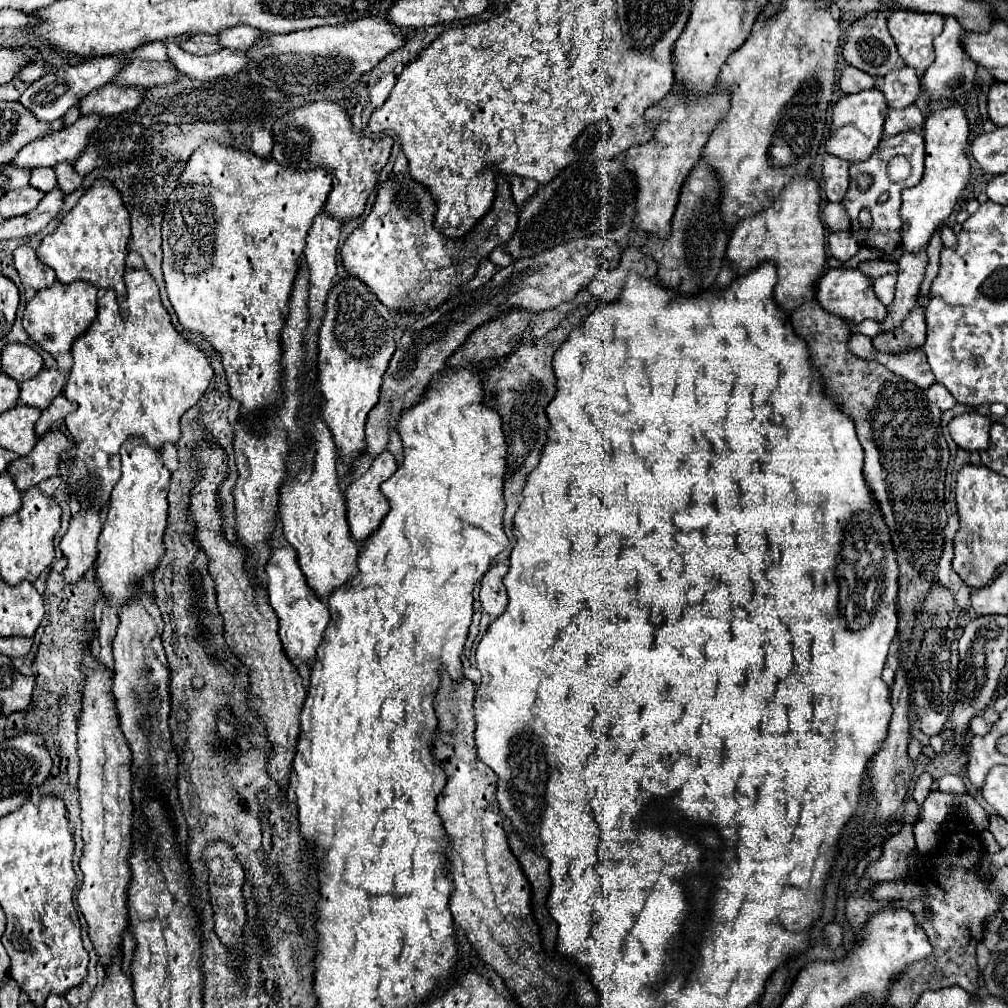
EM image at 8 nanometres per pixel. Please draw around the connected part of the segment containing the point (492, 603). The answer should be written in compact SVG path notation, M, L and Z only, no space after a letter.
M497 563L493 565L481 579L481 591L479 591L479 601L483 605L483 609L497 619L505 607L507 607L507 593L503 587L503 575L507 573L507 563Z

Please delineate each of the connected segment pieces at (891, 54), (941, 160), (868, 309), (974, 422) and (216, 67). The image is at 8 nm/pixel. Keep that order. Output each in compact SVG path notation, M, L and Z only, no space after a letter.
M871 11L865 17L857 19L849 27L845 43L843 43L843 57L845 57L847 63L859 67L861 71L867 71L869 75L877 75L877 77L883 77L885 73L893 71L893 69L905 67L905 61L897 53L897 45L895 45L893 37L891 37L891 33L887 29L885 11Z
M951 103L949 107L933 111L923 127L925 135L925 175L919 185L903 191L901 219L903 219L903 249L919 251L925 247L937 227L945 223L953 211L961 191L967 187L971 177L971 165L965 155L969 123L965 117L965 107L961 103Z
M829 269L817 285L817 301L829 313L835 313L841 319L851 321L851 323L861 323L865 319L883 321L887 317L885 305L877 299L873 291L873 279L861 273L859 269Z
M977 411L963 413L949 421L947 429L953 437L953 441L965 449L965 451L983 451L989 447L989 429L991 419L987 415L981 415Z
M165 41L167 47L167 61L181 73L191 79L209 81L221 75L233 75L239 73L245 67L245 53L243 51L231 51L221 49L211 55L191 55L185 53L175 41Z

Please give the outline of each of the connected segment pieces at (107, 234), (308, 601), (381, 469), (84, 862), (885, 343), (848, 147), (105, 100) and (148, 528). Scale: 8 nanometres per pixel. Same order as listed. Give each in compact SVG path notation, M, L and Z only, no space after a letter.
M97 179L83 193L79 203L61 219L57 229L41 241L37 257L39 261L55 269L57 279L61 283L71 283L81 279L97 285L99 289L113 289L117 293L121 315L127 317L129 311L125 301L123 271L125 271L125 253L129 235L131 235L129 211L121 201L121 193L111 181Z
M281 545L271 551L271 557L265 565L267 573L267 591L269 591L269 603L273 611L279 617L279 637L289 653L289 659L297 663L311 663L315 659L315 651L321 645L323 631L331 619L327 605L309 589L307 579L299 567L297 551L291 545Z
M383 451L369 467L369 471L365 475L361 475L357 481L353 481L349 487L347 487L347 493L345 493L345 505L347 505L347 523L349 523L349 529L351 529L351 535L355 541L365 541L377 527L379 523L383 521L383 517L387 515L389 511L389 503L387 499L381 495L379 491L379 485L383 481L387 481L397 469L397 461L395 461L395 455L391 451Z
M91 643L87 649L83 649L83 701L81 701L81 713L77 719L77 741L79 741L79 759L81 759L81 771L79 771L79 807L81 807L81 821L83 821L83 857L81 857L81 871L83 871L83 887L77 893L79 909L89 925L89 939L93 943L93 949L99 957L99 965L103 969L109 967L111 959L119 955L121 943L123 943L123 931L127 927L127 885L131 881L129 871L129 851L131 851L131 829L133 829L133 801L131 801L131 749L127 745L127 739L119 725L119 713L117 713L117 701L113 697L113 673L93 655Z
M917 305L909 311L909 315L903 319L903 323L899 327L895 327L893 331L879 333L873 339L873 343L883 353L895 353L895 351L903 351L909 347L923 345L923 339L925 339L923 307Z
M867 89L855 95L841 97L833 107L831 137L827 139L827 153L833 153L851 163L869 159L883 137L883 123L887 113L889 113L889 105L881 89Z
M107 83L105 87L99 87L91 91L91 95L83 97L79 101L79 111L81 115L103 115L103 117L125 113L141 103L143 91L145 89L115 87L113 83Z
M135 435L123 443L121 463L123 475L111 493L109 511L99 535L97 557L97 579L101 583L101 589L109 593L113 609L119 609L129 599L135 585L147 573L153 573L159 559L163 557L163 533L167 527L167 489L171 481L171 473L163 463L161 451L149 447L141 435Z

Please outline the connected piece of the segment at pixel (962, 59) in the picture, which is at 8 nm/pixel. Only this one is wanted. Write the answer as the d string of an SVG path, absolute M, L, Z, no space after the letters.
M947 17L945 19L945 27L941 31L941 35L933 41L935 45L935 63L927 69L927 73L921 77L921 87L925 89L925 93L931 97L931 99L957 99L961 95L965 95L971 85L973 85L973 77L975 77L975 71L977 71L977 63L965 53L965 47L963 47L963 37L965 35L965 29L963 25L955 19L955 17Z

